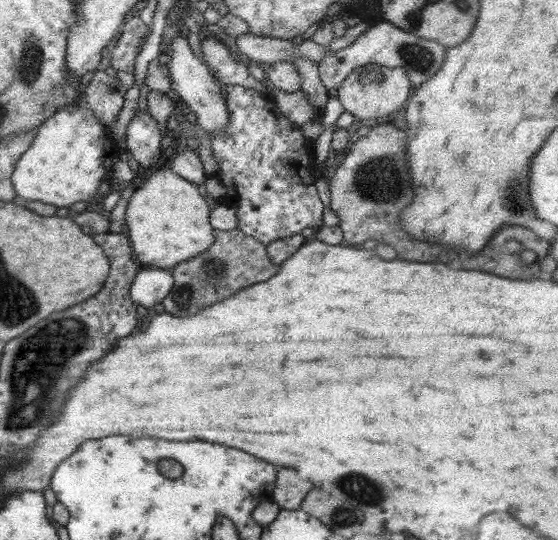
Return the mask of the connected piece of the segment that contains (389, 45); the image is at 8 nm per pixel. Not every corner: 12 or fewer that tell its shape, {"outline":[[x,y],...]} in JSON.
{"outline":[[382,19],[319,63],[337,88],[353,69],[403,69],[414,88],[440,71],[447,48]]}

